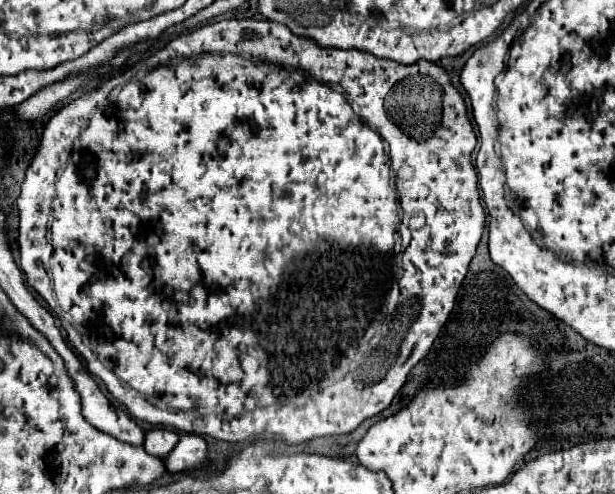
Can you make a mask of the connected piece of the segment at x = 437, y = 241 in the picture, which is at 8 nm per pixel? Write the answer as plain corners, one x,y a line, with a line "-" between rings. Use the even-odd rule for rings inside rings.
221,20
221,22
213,22
213,24
205,24
189,34
181,34
173,40
169,40
165,46
161,46
159,50
155,50
153,54
149,54
147,58
141,58
139,62
131,64
131,70
125,70
125,72
117,72
109,78
103,78
99,88
95,88
93,92
89,94
83,94
81,98
75,98
73,102
65,104
47,124
45,132
43,132
43,138
41,138
41,146
31,162
31,166
27,168
27,176
23,180
23,186
21,186
21,196
17,200
17,206
19,206
19,216
21,216
21,222
19,222
19,250
21,250
21,268
27,276
27,284
51,306
53,312
57,312
57,318
61,322
61,326
67,330
67,336
69,340
73,342
75,350
81,354
81,358
85,360
87,364
87,370
101,378
105,388
129,410
129,414
137,420
143,420
143,422
149,422
149,424
155,424
155,426
163,426
163,428
171,428
175,432
187,432
187,434
199,434
199,436
211,436
211,438
217,438
217,440
225,440
225,442
231,442
231,444
237,444
237,442
257,442
257,440
281,440
285,444
303,444
303,442
309,442
313,438
323,438
323,436
337,436
337,434
349,434
353,432
363,420
371,418
371,416
377,416
379,412
383,412
385,408
389,408
389,404
393,402
393,398
397,396
397,392
401,390
401,386
405,384
407,380
407,374
409,370
429,352
429,348
433,346
435,338
439,336
443,324
447,322
453,306
455,306
455,298
457,298
457,292
459,292
459,286
469,270
469,262
471,258
475,256
475,248
481,240
481,232
483,232
483,224
485,224
485,212
479,204
479,192
477,192
477,176
475,176
475,170
471,166
471,154
475,150
475,144
477,144
477,136
475,136
475,130
469,122
469,114
467,114
467,106
465,106
465,100
463,96
459,94
459,90
453,86
451,82
451,76
447,74
447,70
439,64
433,64
433,62
427,62
427,60
419,60
411,66
405,66
405,64
399,64
399,62
393,62
393,60
385,60
385,58
377,58
373,54
365,54
361,50
355,50
355,48
349,48
349,50
337,50
337,48
321,48
317,46
313,40
305,40
301,36
295,36
291,34
291,30
287,26
281,26
281,24
275,24
275,22
269,22
269,20
-
329,84
341,84
345,94
349,96
349,102
347,97
343,96
343,92
339,88
329,88
-
391,154
391,160
393,160
393,174
395,174
395,182
397,182
397,190
401,194
401,207
397,204
397,192
395,192
395,186
391,184
391,168
389,168
389,156
-
403,208
403,212
409,216
411,212
423,212
425,214
425,226
419,228
419,230
413,230
413,238
411,238
411,244
409,248
405,250
405,256
403,256
403,268
405,268
405,274
399,282
401,286
401,294
399,294
399,304
395,308
395,312
383,322
381,328
387,328
387,324
393,324
393,338
391,338
391,356
371,356
371,342
367,340
367,332
371,328
357,328
359,326
373,326
379,312
371,312
371,318
365,320
365,316
357,316
357,300
361,302
367,302
371,300
373,292
371,288
363,288
361,290
361,296
353,296
353,266
369,266
369,262
375,260
375,256
383,256
383,254
399,254
401,252
401,234
399,234
399,210
-
49,232
51,232
51,244
53,244
53,254
51,254
51,278
49,274
45,272
43,264
41,264
41,254
43,254
43,248
47,246
47,238
49,238
-
269,322
269,350
265,348
265,340
263,340
263,324
-
85,328
89,328
89,336
95,336
95,344
89,342
83,342
85,336
81,336
81,332
85,332
-
275,358
275,386
273,386
273,368
271,368
271,360

